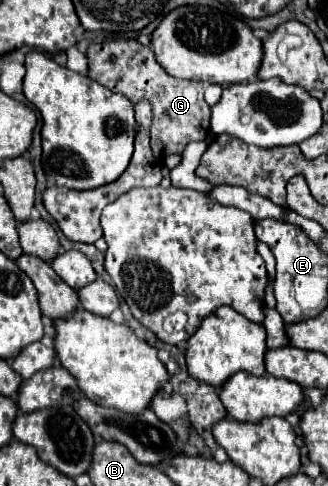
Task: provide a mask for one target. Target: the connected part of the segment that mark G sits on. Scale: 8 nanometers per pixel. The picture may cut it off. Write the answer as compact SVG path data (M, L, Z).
M136 39L130 41L108 41L88 47L88 77L108 89L120 91L132 103L148 99L154 109L150 143L156 157L182 153L188 143L204 141L210 129L210 105L204 101L204 85L200 81L178 79L166 75L154 59L150 47L140 45Z

